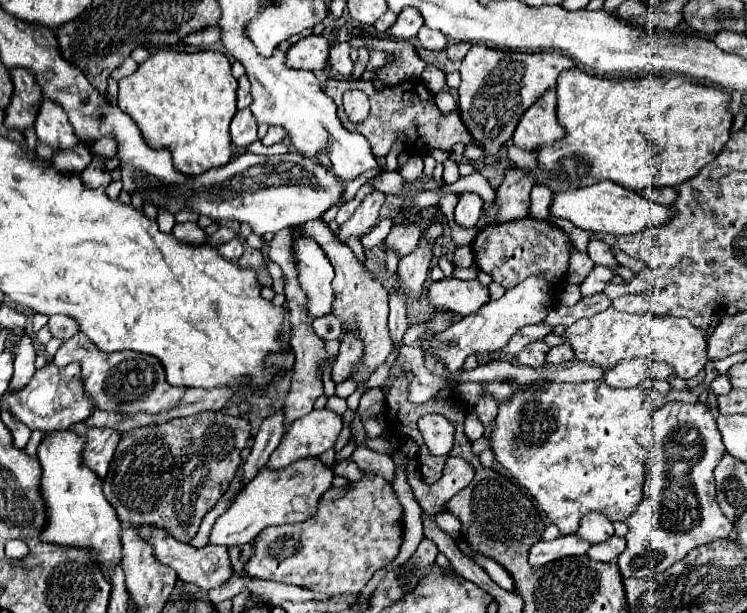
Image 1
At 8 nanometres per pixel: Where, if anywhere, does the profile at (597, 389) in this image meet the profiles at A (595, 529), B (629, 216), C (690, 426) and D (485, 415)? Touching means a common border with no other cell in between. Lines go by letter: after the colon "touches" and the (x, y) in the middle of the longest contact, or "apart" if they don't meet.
A: touches (590, 512)
B: apart
C: touches (641, 492)
D: touches (493, 420)

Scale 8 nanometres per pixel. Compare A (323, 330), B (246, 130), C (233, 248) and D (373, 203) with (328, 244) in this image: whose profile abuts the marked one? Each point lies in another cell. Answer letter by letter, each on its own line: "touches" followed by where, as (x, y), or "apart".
A: touches (337, 317)
B: apart
C: apart
D: touches (338, 238)

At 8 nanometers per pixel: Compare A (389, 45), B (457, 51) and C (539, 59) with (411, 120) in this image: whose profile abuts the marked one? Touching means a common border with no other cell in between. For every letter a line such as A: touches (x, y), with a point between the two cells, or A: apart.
A: touches (403, 81)
B: apart
C: touches (465, 126)

